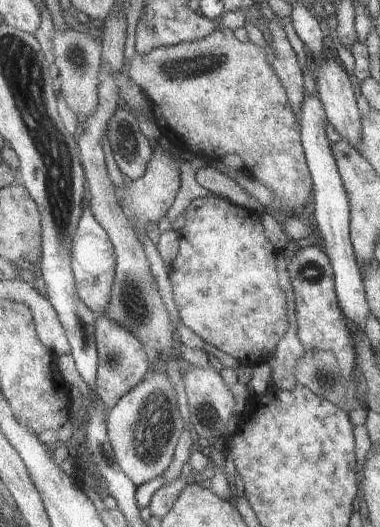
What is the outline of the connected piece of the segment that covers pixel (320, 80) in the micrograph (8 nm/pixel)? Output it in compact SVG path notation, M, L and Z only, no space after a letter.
M334 53L322 62L317 78L318 96L325 106L326 116L335 130L355 149L362 144L363 124L358 104L357 91L352 90L350 76Z

